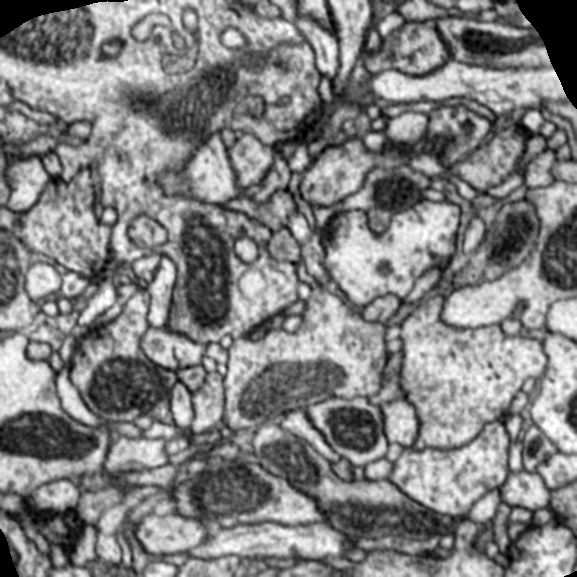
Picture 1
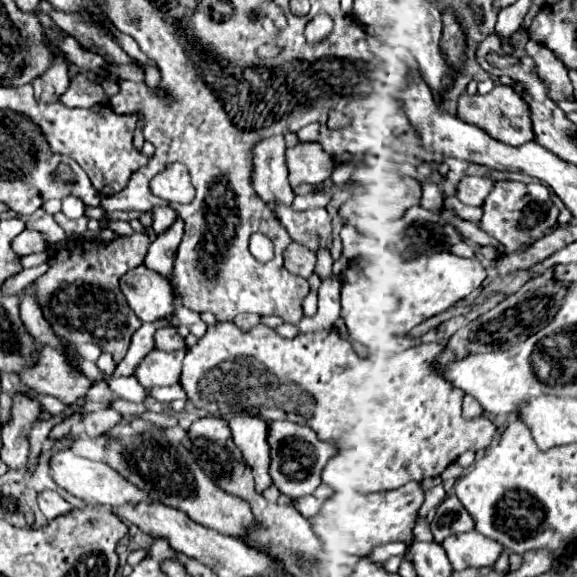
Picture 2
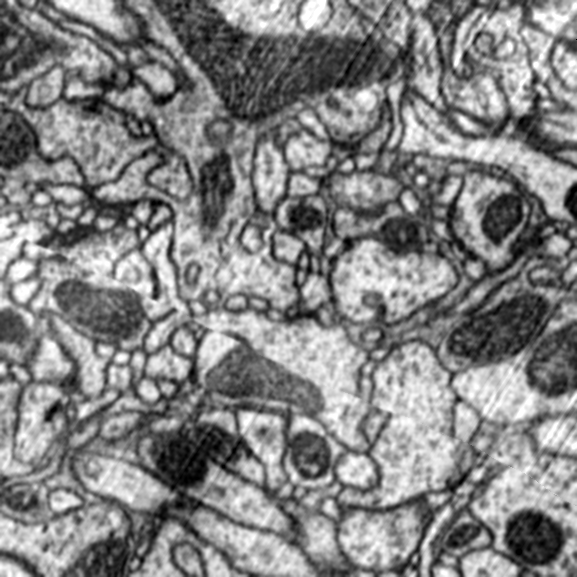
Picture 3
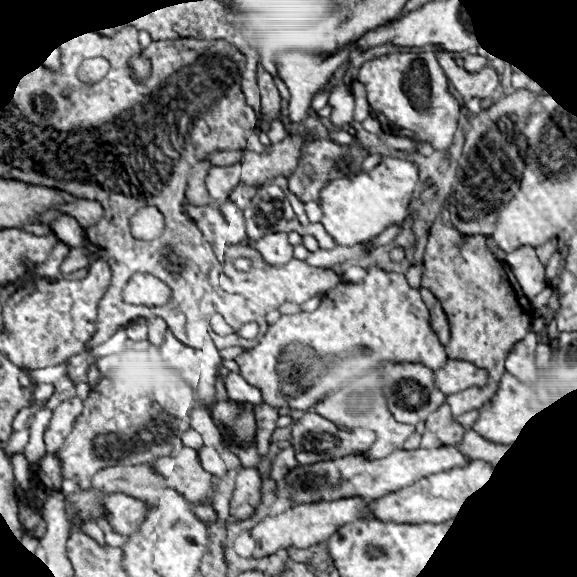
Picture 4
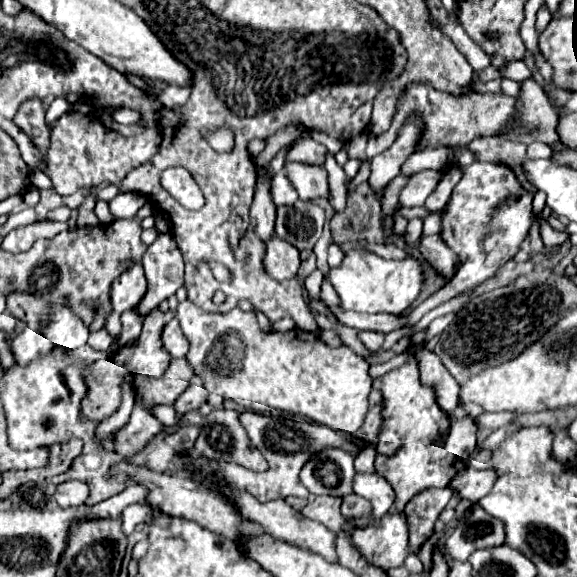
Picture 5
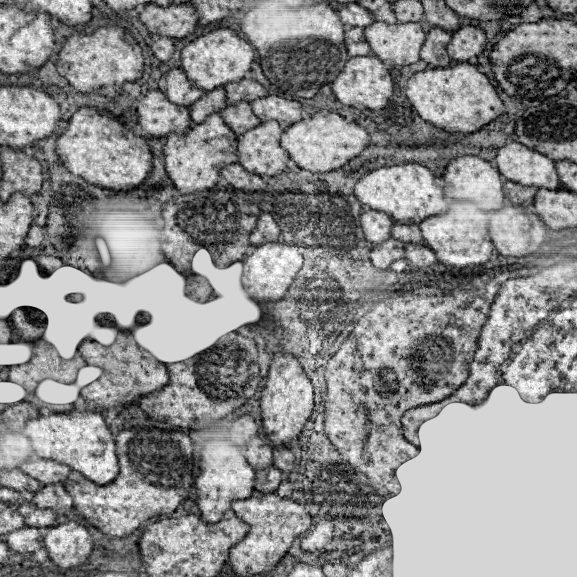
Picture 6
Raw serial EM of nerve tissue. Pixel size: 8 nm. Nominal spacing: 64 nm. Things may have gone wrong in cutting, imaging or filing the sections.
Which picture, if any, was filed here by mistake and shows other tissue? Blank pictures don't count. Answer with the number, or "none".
6

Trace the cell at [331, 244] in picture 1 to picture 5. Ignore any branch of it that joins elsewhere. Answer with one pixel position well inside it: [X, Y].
[365, 283]

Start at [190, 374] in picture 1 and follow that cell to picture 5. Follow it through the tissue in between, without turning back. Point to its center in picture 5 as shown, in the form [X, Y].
[176, 343]

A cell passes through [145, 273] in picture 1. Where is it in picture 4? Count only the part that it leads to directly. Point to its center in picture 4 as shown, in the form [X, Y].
[158, 328]

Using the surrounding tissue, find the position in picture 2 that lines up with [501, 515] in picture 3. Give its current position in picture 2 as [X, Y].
[489, 497]

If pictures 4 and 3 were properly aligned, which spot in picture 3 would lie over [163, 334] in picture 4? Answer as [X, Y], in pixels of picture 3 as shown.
[161, 230]

